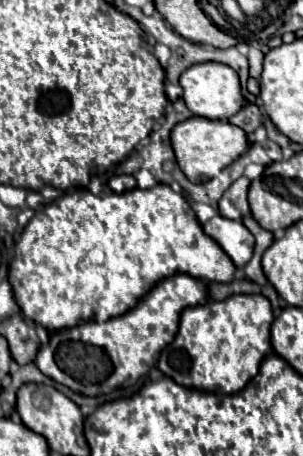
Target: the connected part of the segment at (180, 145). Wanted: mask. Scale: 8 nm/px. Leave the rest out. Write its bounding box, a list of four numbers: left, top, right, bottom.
[170,117,248,183]

